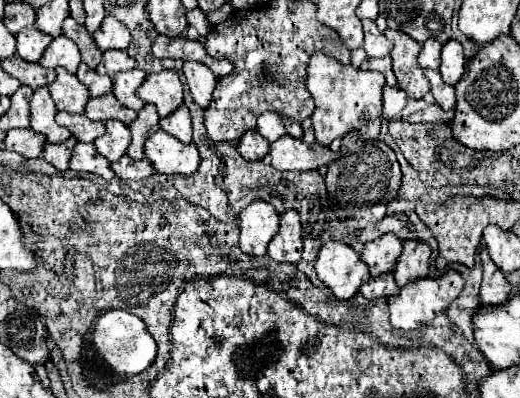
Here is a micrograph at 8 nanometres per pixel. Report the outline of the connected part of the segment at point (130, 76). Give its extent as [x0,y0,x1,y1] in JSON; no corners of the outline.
[113,69,145,111]

